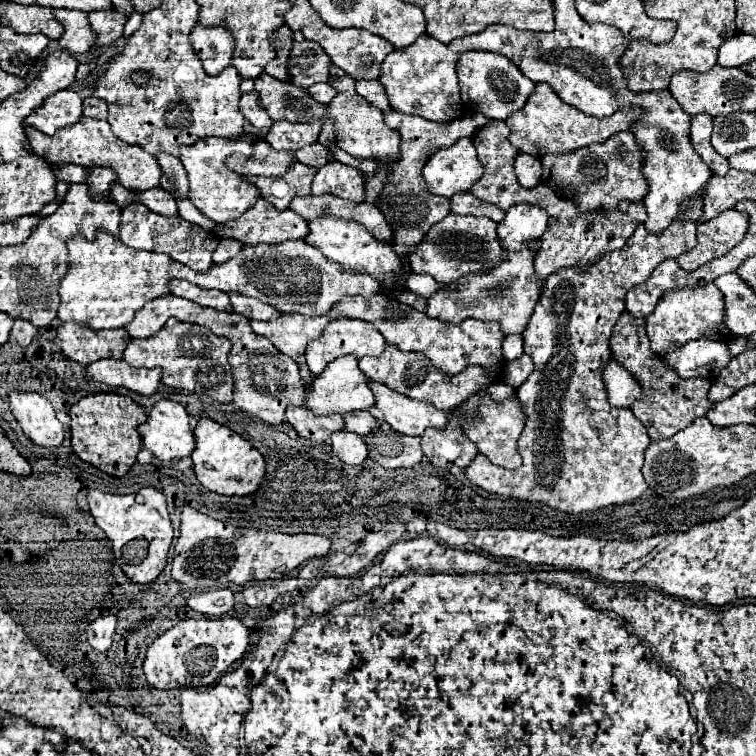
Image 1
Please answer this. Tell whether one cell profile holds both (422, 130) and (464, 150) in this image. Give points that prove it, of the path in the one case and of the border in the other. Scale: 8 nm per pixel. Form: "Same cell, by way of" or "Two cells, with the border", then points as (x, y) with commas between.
Two cells, with the border (449, 198), (433, 195), (428, 190), (422, 176), (423, 167), (438, 150), (452, 147), (454, 144), (457, 144), (457, 141), (464, 138), (472, 139)

